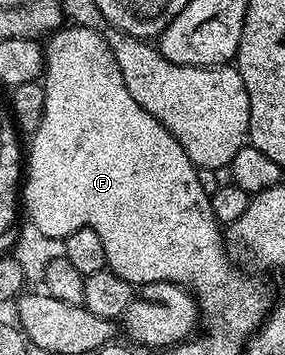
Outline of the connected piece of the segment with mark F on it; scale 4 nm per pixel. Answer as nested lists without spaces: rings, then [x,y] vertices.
[[[72,24],[57,30],[47,42],[42,124],[31,135],[32,151],[26,154],[26,177],[22,182],[22,206],[28,209],[27,221],[51,238],[67,236],[78,228],[94,228],[102,236],[102,248],[106,248],[107,269],[122,276],[122,280],[133,284],[174,282],[191,291],[201,311],[220,302],[220,322],[232,330],[232,338],[236,334],[257,333],[269,314],[267,292],[254,279],[232,267],[220,239],[221,223],[211,210],[210,194],[200,183],[198,167],[168,129],[130,96],[107,37],[100,30]]]

